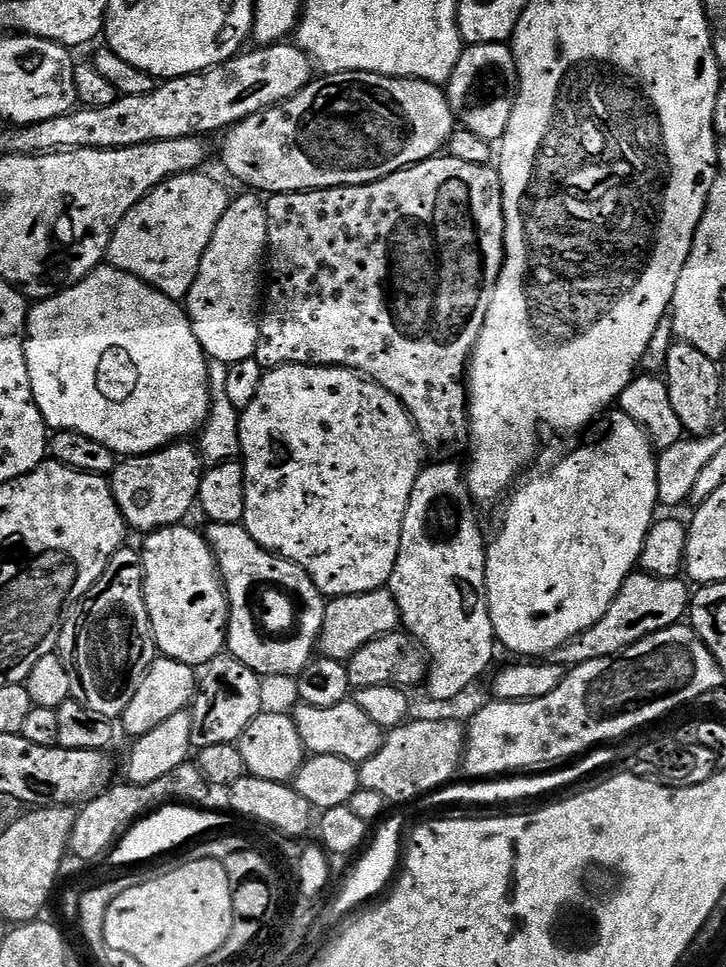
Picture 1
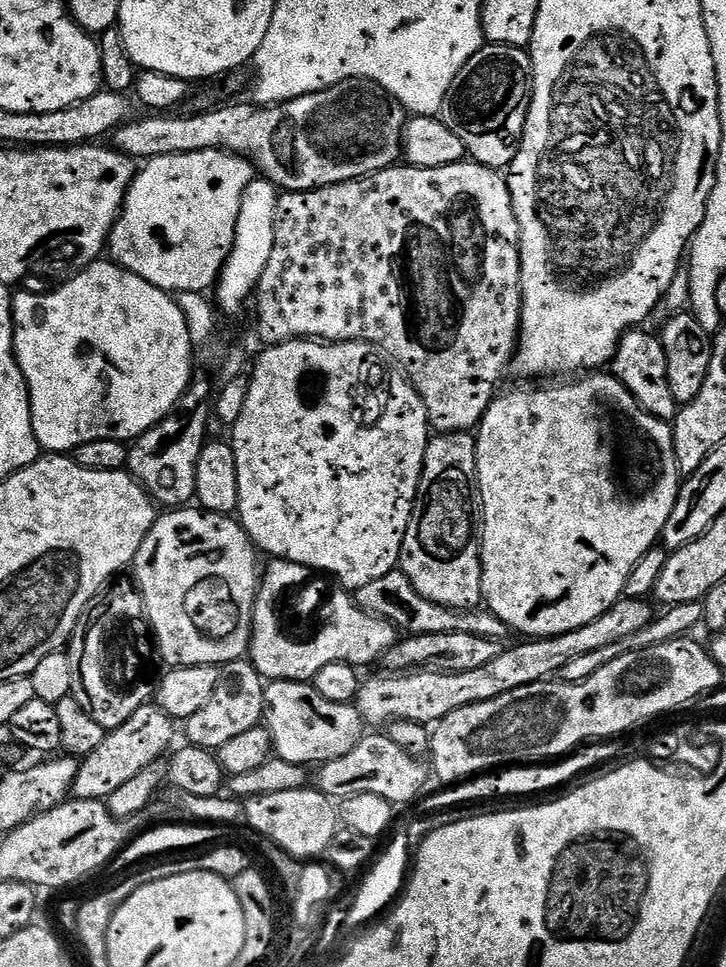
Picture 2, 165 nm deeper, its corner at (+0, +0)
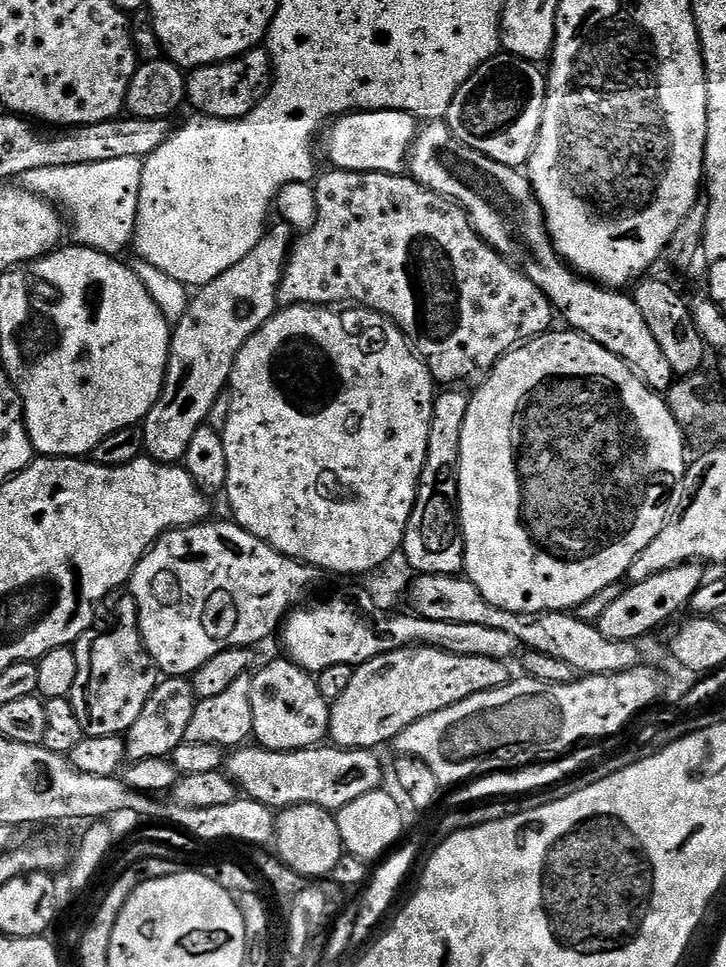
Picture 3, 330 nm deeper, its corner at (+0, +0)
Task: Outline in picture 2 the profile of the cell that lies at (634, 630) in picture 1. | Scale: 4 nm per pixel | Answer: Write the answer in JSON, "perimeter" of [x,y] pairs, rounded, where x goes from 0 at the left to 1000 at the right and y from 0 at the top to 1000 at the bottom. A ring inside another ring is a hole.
{"perimeter":[[[855,618],[848,622],[848,626],[835,635],[829,635],[818,643],[802,647],[789,654],[781,654],[773,658],[751,658],[748,660],[727,660],[722,666],[711,666],[707,670],[696,669],[686,676],[686,680],[679,680],[676,685],[669,685],[669,689],[663,689],[658,693],[642,693],[642,697],[629,695],[585,695],[574,693],[570,695],[537,695],[525,694],[525,699],[512,699],[500,704],[496,709],[496,717],[490,719],[489,729],[501,744],[503,750],[525,749],[533,751],[541,745],[569,745],[577,749],[599,750],[607,745],[613,745],[625,734],[636,734],[636,730],[647,730],[658,726],[675,726],[675,722],[686,722],[691,718],[702,718],[702,714],[713,714],[719,709],[742,707],[764,700],[777,689],[804,676],[814,676],[818,672],[833,671],[846,664],[853,664],[864,657],[873,656],[875,653],[884,651],[886,648],[897,644],[901,640],[899,626],[887,618]]]}

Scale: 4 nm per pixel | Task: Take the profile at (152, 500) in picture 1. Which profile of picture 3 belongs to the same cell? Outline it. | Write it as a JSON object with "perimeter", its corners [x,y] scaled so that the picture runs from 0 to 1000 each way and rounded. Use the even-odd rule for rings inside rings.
{"perimeter":[[[391,230],[382,236],[371,235],[328,275],[311,279],[263,307],[253,328],[240,335],[226,406],[196,435],[198,466],[208,475],[220,480],[252,477],[267,449],[285,440],[295,416],[315,400],[328,366],[344,349],[380,326],[391,278],[405,256],[405,243],[395,235],[401,236]]]}

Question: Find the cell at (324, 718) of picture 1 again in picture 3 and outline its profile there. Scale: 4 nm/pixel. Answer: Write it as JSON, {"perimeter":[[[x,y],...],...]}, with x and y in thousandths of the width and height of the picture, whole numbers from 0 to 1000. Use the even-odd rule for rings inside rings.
{"perimeter":[[[395,680],[375,683],[358,696],[355,695],[347,699],[344,714],[344,730],[350,730],[347,760],[351,768],[360,774],[371,774],[379,778],[404,778],[412,774],[437,772],[445,766],[441,764],[452,761],[452,748],[457,737],[455,725],[444,719],[434,702]]]}

